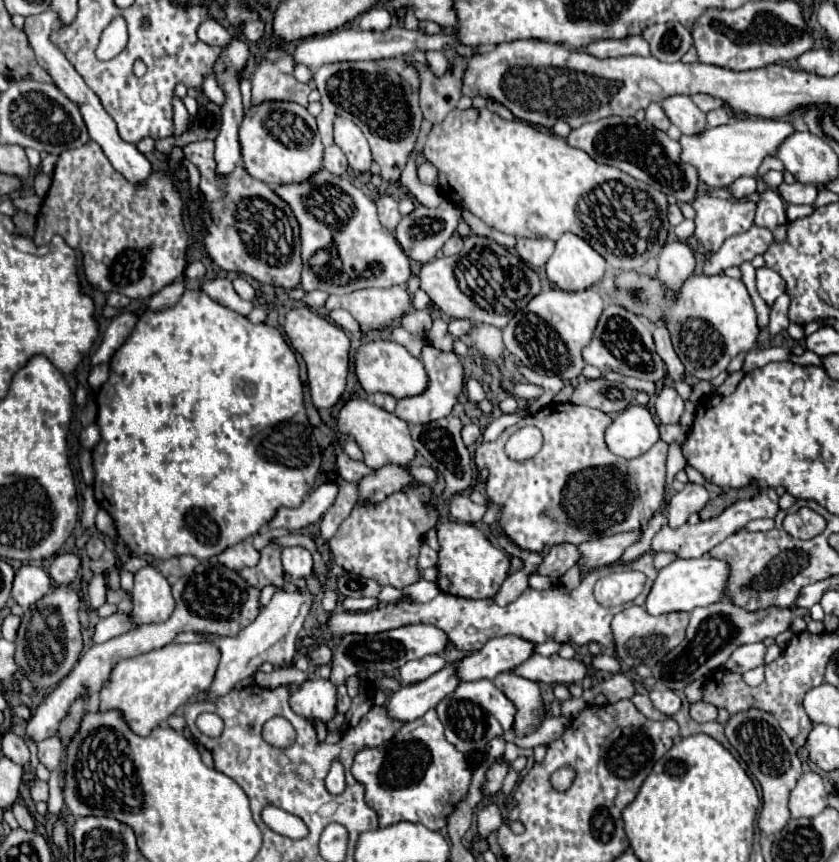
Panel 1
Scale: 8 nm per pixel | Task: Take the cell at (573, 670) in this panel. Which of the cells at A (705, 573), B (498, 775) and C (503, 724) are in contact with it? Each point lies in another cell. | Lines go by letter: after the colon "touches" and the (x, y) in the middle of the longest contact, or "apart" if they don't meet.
A: apart
B: apart
C: apart

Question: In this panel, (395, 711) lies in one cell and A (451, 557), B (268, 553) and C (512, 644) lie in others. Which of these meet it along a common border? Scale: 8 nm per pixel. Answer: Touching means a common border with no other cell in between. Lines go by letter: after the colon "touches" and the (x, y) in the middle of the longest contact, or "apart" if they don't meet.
A: apart
B: apart
C: touches (454, 675)

